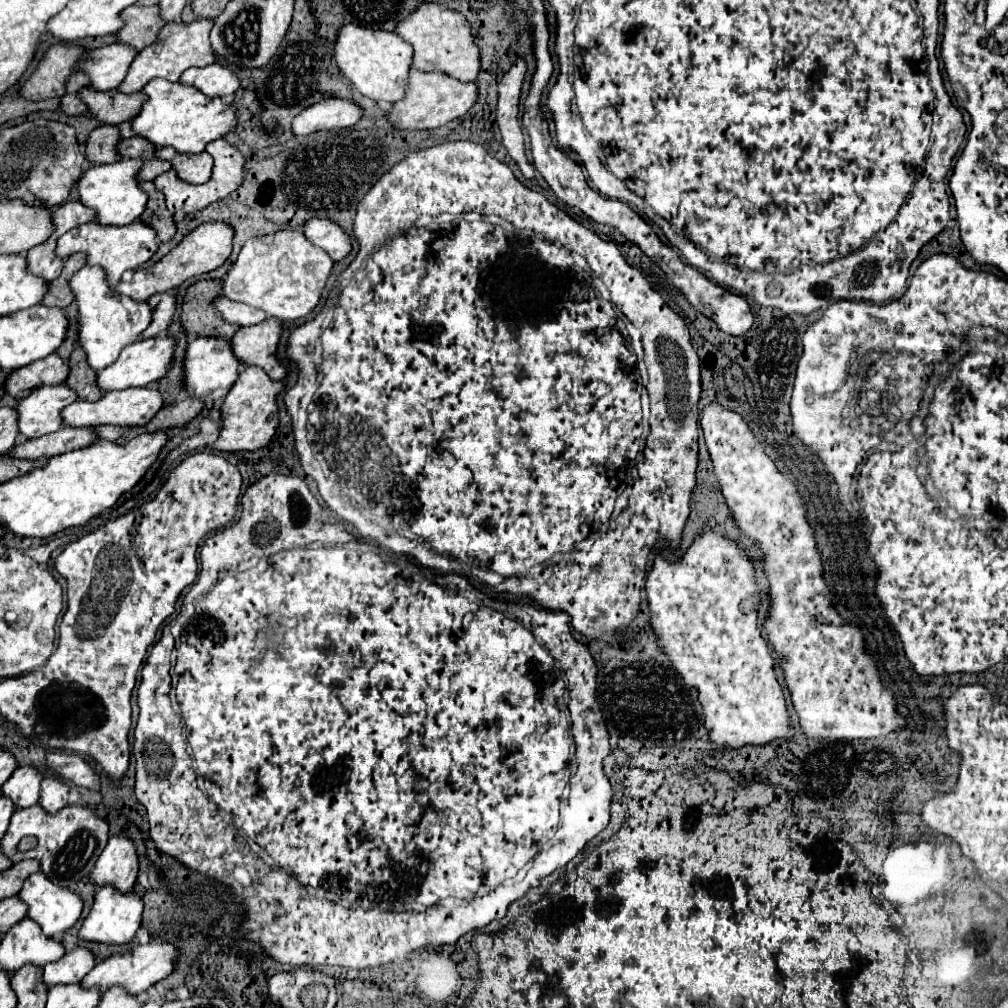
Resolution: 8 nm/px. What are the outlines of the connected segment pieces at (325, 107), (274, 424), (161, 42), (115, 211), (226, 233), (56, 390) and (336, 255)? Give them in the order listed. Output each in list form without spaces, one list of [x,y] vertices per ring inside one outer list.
[[[328,98],[312,104],[304,112],[292,118],[292,132],[296,136],[308,136],[320,130],[340,130],[354,126],[362,116],[362,108],[350,100]]]
[[[246,366],[244,370],[240,370],[238,380],[234,382],[232,390],[228,392],[220,408],[222,428],[220,428],[218,440],[208,448],[220,450],[220,452],[236,452],[236,450],[258,450],[266,446],[278,428],[276,396],[282,388],[284,388],[282,380],[280,382],[268,380],[266,372],[258,366]]]
[[[196,20],[190,26],[186,24],[168,24],[166,28],[162,28],[158,32],[158,38],[154,44],[150,44],[148,48],[140,50],[136,54],[136,58],[132,60],[128,74],[124,78],[124,82],[116,88],[118,92],[138,92],[142,90],[142,86],[152,80],[152,78],[166,78],[170,82],[176,82],[180,78],[180,74],[192,66],[208,66],[216,60],[214,50],[210,46],[208,34],[212,28],[212,20]]]
[[[118,160],[114,164],[92,166],[78,180],[78,200],[96,212],[96,222],[102,226],[126,226],[132,220],[140,218],[144,212],[148,196],[140,190],[136,182],[136,174],[140,170],[140,160]]]
[[[208,222],[198,226],[192,234],[188,234],[174,250],[170,250],[162,260],[158,260],[152,268],[140,268],[134,272],[134,278],[130,282],[118,282],[112,286],[116,294],[124,294],[136,302],[146,302],[156,292],[168,292],[172,288],[178,288],[188,278],[202,276],[206,272],[216,270],[222,266],[232,252],[232,228],[222,222]]]
[[[40,386],[22,398],[16,406],[18,428],[26,438],[38,438],[56,432],[62,426],[60,410],[76,400],[76,392],[62,386]]]
[[[312,218],[308,224],[302,224],[302,234],[308,242],[322,248],[334,262],[342,260],[350,252],[350,238],[332,220]]]

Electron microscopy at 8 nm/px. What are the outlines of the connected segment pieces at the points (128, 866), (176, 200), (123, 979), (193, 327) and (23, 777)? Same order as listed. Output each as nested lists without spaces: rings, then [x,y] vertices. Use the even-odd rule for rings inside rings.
[[[112,836],[98,858],[90,880],[94,886],[114,886],[118,892],[132,890],[138,874],[138,856],[126,836]]]
[[[220,138],[220,140],[214,140],[212,144],[208,144],[206,152],[214,158],[214,168],[212,168],[212,178],[208,182],[204,182],[204,184],[186,184],[186,182],[176,178],[174,170],[168,170],[168,172],[156,176],[156,180],[154,180],[156,190],[160,190],[164,194],[166,206],[168,206],[168,210],[172,214],[176,214],[176,212],[184,212],[184,214],[198,212],[198,210],[206,208],[208,204],[226,198],[232,190],[236,190],[242,184],[242,178],[244,178],[244,156],[240,154],[240,150],[236,146],[230,146],[226,140]]]
[[[150,940],[148,944],[138,944],[132,952],[126,952],[126,954],[120,954],[120,956],[112,956],[108,960],[98,962],[84,976],[80,986],[82,988],[100,988],[100,990],[106,990],[106,988],[112,988],[112,986],[122,986],[128,994],[138,996],[138,994],[146,992],[158,980],[166,978],[172,972],[176,958],[178,958],[178,952],[176,952],[176,948],[172,944]]]
[[[198,280],[188,288],[180,314],[180,322],[186,334],[224,340],[230,340],[234,336],[240,326],[224,322],[212,308],[208,308],[210,300],[218,294],[222,294],[222,286],[216,280]]]
[[[22,766],[12,772],[12,776],[2,786],[2,796],[10,798],[14,806],[28,808],[38,802],[42,774],[34,766]]]

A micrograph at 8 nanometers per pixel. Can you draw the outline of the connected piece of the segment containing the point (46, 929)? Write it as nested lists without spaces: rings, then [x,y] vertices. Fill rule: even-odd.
[[[42,872],[32,874],[18,896],[28,906],[26,916],[34,920],[48,938],[60,938],[76,924],[82,912],[80,896],[68,888],[52,884]]]

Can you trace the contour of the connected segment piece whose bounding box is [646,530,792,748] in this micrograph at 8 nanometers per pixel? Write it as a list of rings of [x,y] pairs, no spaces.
[[[704,530],[680,562],[668,564],[666,560],[656,558],[646,580],[652,626],[660,638],[658,644],[674,662],[684,682],[698,688],[698,698],[704,710],[704,726],[710,732],[710,740],[716,744],[728,744],[730,748],[740,748],[744,744],[768,744],[776,738],[792,736],[792,732],[786,730],[788,712],[782,688],[774,676],[772,652],[756,624],[758,588],[752,574],[754,564],[750,550],[744,550],[738,542],[730,542],[712,530]]]

